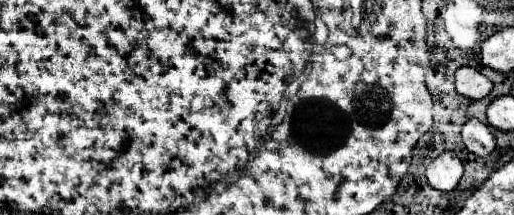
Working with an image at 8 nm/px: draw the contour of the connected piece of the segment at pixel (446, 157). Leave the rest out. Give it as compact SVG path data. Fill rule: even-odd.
M443 152L427 166L425 176L435 190L451 192L457 188L463 176L463 164L455 152Z

